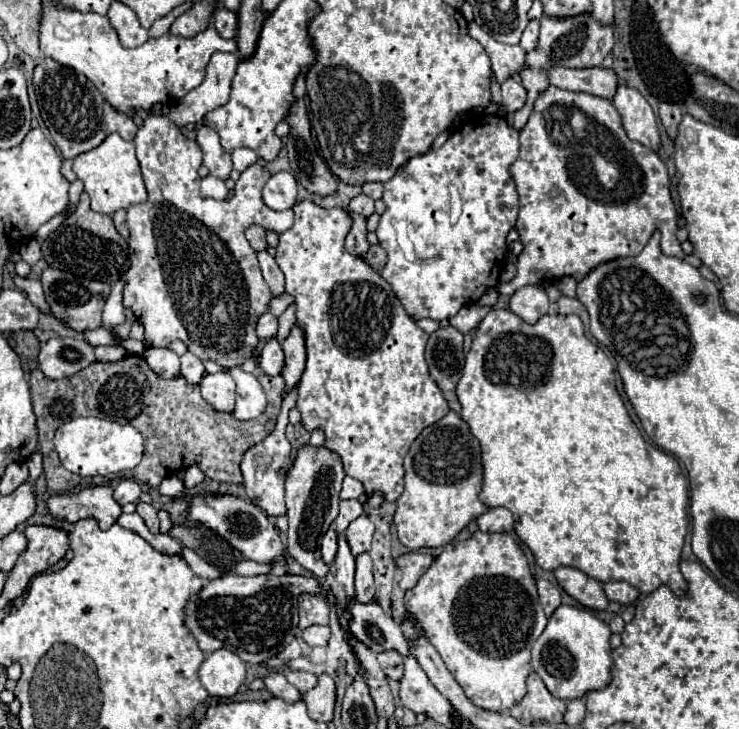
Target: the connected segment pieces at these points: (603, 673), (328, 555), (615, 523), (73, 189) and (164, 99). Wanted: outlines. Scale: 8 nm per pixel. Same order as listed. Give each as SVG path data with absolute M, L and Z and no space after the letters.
M561 605L549 617L549 623L541 637L533 643L531 667L543 679L553 697L563 701L583 697L585 693L603 689L611 683L609 637L609 627L587 609Z
M329 529L329 531L323 535L321 557L323 557L323 561L325 561L327 565L333 565L335 553L337 553L337 531L335 531L335 529Z
M491 309L485 319L477 327L477 335L473 337L473 345L467 353L463 377L457 385L457 395L463 405L461 419L469 423L471 433L481 443L481 457L483 457L483 489L479 499L487 507L507 507L515 517L515 533L517 537L533 551L535 561L541 569L555 571L561 565L575 567L589 577L605 583L605 581L627 581L629 585L637 587L641 593L651 593L661 585L667 585L677 597L687 593L687 581L679 571L679 559L683 541L687 535L687 481L681 473L677 459L657 445L645 441L637 425L627 413L627 407L615 387L615 369L609 357L597 347L593 341L585 337L583 323L577 315L543 315L537 323L525 323L519 315L509 309Z
M75 179L75 181L71 183L71 187L69 187L69 213L75 211L75 205L77 205L77 201L79 201L81 191L83 191L83 183L81 183L79 179Z
M55 1L43 3L39 39L45 57L83 73L89 81L93 81L107 103L125 115L133 115L137 109L149 111L155 103L175 103L201 83L205 67L215 51L237 51L237 39L221 39L215 27L207 27L191 39L165 33L135 49L127 49L119 43L119 37L107 17L59 9Z

